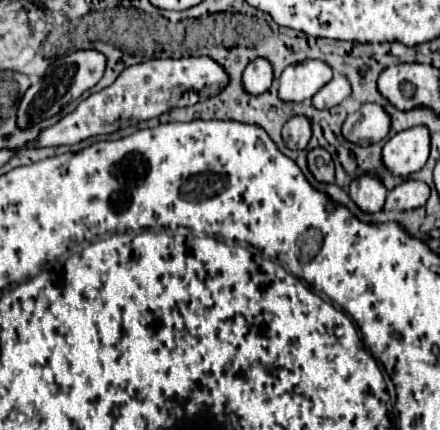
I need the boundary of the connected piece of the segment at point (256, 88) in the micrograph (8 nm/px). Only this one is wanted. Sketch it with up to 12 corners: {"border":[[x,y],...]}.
{"border":[[255,59],[243,73],[243,89],[265,93],[273,83],[267,59]]}

